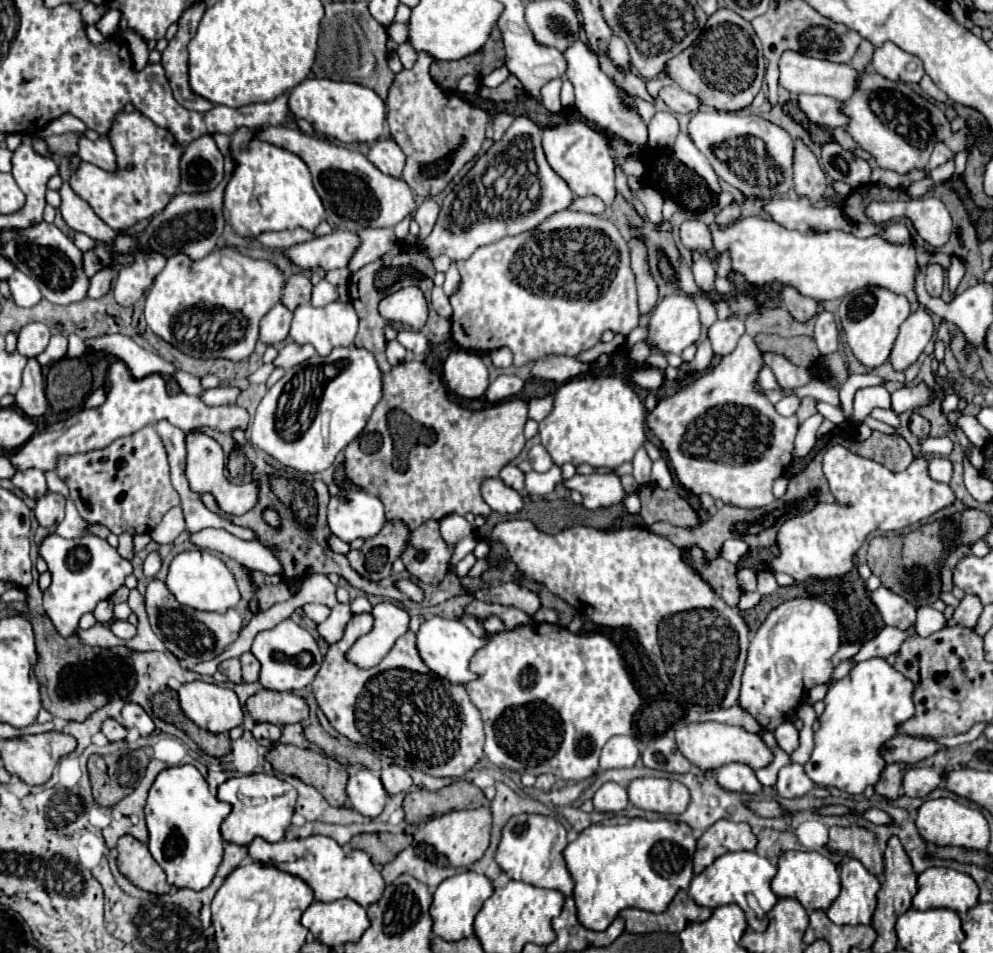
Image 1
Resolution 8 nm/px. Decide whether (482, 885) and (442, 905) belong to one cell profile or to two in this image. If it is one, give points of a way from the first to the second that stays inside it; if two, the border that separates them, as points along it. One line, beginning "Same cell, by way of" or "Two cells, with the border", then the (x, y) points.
Same cell, by way of (447, 907)

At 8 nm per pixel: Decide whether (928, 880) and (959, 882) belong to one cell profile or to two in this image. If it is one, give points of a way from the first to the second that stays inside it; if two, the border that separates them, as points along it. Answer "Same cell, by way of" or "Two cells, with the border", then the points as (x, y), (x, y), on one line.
Same cell, by way of (937, 894)

